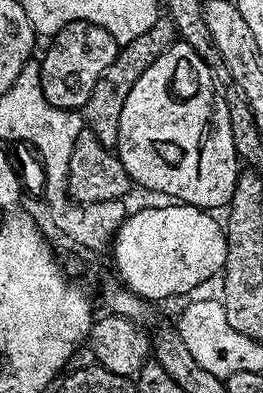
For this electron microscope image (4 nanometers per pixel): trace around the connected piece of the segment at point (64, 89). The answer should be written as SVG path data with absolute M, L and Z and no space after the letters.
M79 20L62 26L51 37L52 45L44 52L44 57L38 60L40 77L42 78L42 94L50 106L59 108L83 109L90 98L98 78L102 78L102 70L114 62L118 45L107 30L94 22Z

